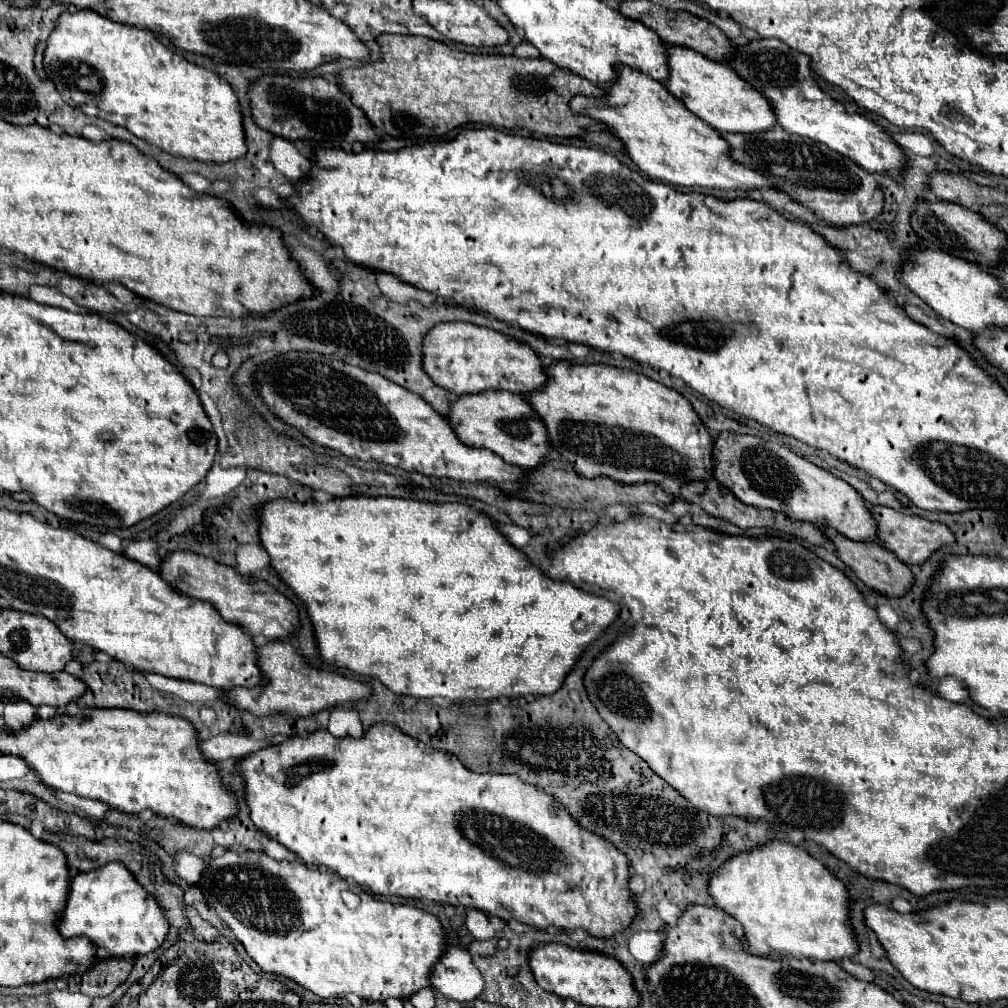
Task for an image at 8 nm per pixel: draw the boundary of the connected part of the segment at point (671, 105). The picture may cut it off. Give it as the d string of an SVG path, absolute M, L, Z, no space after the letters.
M622 67L620 73L620 79L604 99L578 95L570 105L574 113L606 123L608 131L624 141L628 157L646 177L678 187L714 187L724 191L774 189L766 177L758 175L750 167L742 167L742 163L736 163L730 157L730 147L724 137L708 123L694 117L694 113L690 113L678 97L670 95L660 81L630 67Z

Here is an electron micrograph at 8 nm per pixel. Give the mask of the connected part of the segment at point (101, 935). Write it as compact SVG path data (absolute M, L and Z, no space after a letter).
M108 863L100 869L72 877L68 905L58 931L64 937L88 937L96 947L110 951L110 957L136 957L158 949L170 929L158 899L152 897L122 863Z

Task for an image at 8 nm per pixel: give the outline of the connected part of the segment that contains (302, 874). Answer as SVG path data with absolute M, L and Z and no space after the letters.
M226 851L222 857L206 859L206 879L198 887L206 893L208 905L234 931L262 971L290 977L318 997L328 999L356 993L372 1001L386 1001L388 997L410 999L422 987L430 987L432 967L446 949L446 931L438 917L410 905L380 901L364 891L360 893L360 907L352 911L340 897L344 883L332 871L310 869L304 863L276 861L258 851L254 851L254 857L252 853L238 855Z

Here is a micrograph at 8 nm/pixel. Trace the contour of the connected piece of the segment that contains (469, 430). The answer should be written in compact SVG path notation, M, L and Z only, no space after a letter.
M484 391L476 395L462 395L452 403L448 421L462 443L470 447L486 447L498 453L506 463L516 463L528 471L540 467L552 451L546 425L538 419L538 413L530 407L528 399L518 393Z

